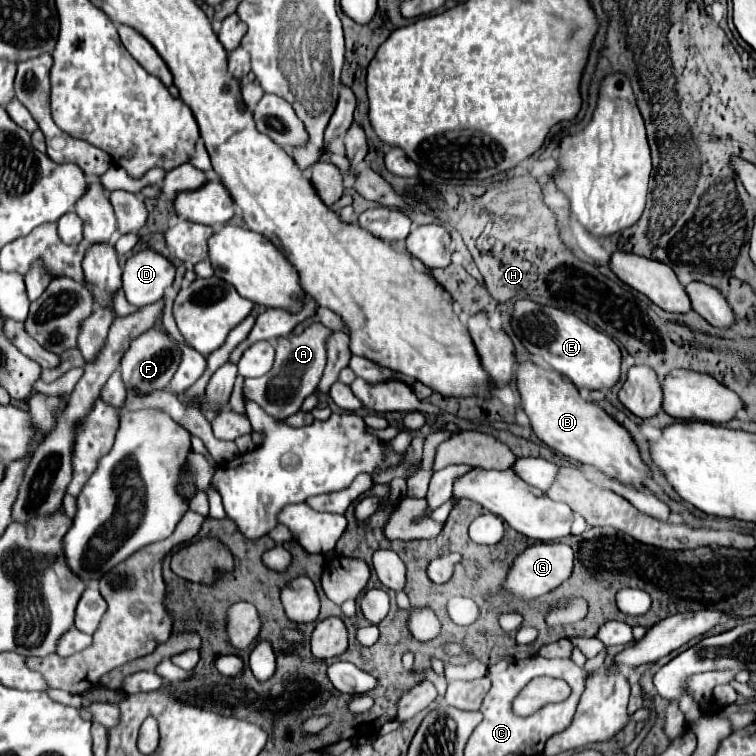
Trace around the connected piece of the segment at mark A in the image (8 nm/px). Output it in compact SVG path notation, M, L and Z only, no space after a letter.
M315 322L307 326L301 334L289 334L289 336L277 338L277 356L271 372L267 372L261 378L245 380L243 394L255 400L275 420L285 420L291 414L299 412L305 396L313 394L321 380L321 374L325 368L325 340L331 334L333 330Z

